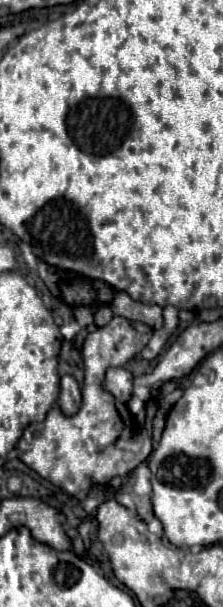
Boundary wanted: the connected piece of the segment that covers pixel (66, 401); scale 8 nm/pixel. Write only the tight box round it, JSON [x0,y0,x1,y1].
[55,375,81,415]

